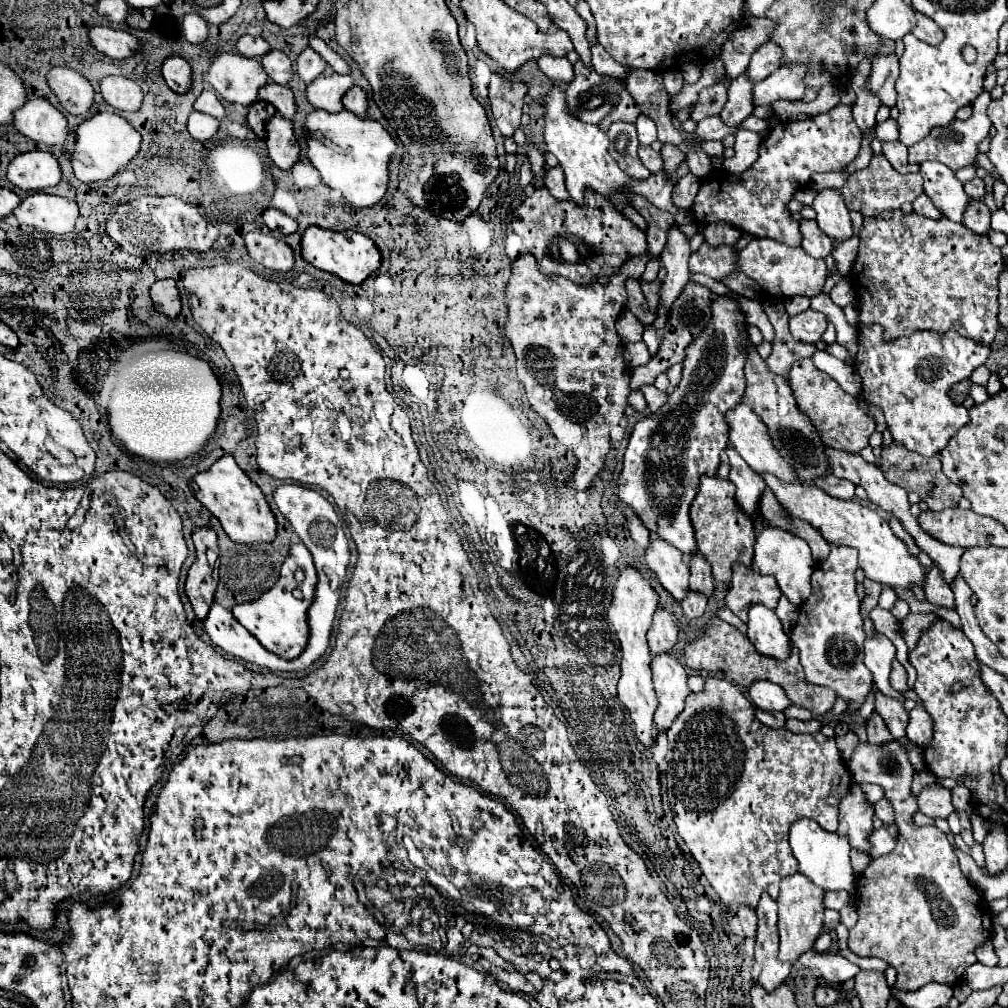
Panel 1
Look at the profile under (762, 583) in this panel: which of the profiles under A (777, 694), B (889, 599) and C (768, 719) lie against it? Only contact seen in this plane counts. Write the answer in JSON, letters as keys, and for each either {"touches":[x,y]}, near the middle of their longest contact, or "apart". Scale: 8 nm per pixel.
{"A":"apart","B":"apart","C":"apart"}

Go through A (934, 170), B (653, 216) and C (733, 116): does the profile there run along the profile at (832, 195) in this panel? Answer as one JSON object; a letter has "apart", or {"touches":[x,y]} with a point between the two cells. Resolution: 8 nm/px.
{"A":"apart","B":"apart","C":"apart"}

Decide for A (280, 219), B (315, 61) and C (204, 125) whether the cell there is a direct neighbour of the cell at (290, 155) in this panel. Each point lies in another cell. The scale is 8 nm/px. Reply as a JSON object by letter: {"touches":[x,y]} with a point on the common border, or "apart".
{"A":"apart","B":"apart","C":"apart"}

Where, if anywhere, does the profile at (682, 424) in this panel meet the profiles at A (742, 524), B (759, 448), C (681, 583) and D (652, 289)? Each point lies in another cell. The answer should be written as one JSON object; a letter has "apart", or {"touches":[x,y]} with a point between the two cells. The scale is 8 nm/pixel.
{"A":{"touches":[690,507]},"B":{"touches":[726,421]},"C":{"touches":[672,546]},"D":"apart"}

